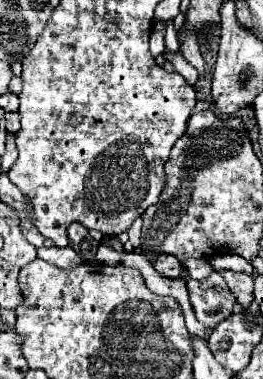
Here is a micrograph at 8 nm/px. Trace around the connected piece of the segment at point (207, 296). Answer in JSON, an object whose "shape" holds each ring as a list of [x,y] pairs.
{"shape":[[[211,272],[207,280],[189,278],[187,290],[197,320],[207,328],[215,328],[221,320],[225,320],[237,302],[219,272]]]}

